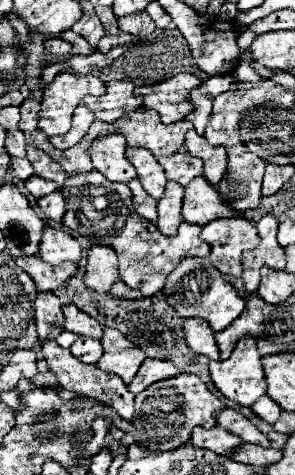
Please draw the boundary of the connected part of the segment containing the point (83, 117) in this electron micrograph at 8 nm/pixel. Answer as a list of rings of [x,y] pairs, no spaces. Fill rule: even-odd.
[[[76,107],[74,111],[74,117],[72,117],[72,129],[64,135],[56,135],[56,137],[50,137],[50,143],[56,147],[56,149],[68,149],[72,145],[76,145],[88,131],[90,123],[94,121],[94,115],[92,111],[88,111],[86,107]]]

